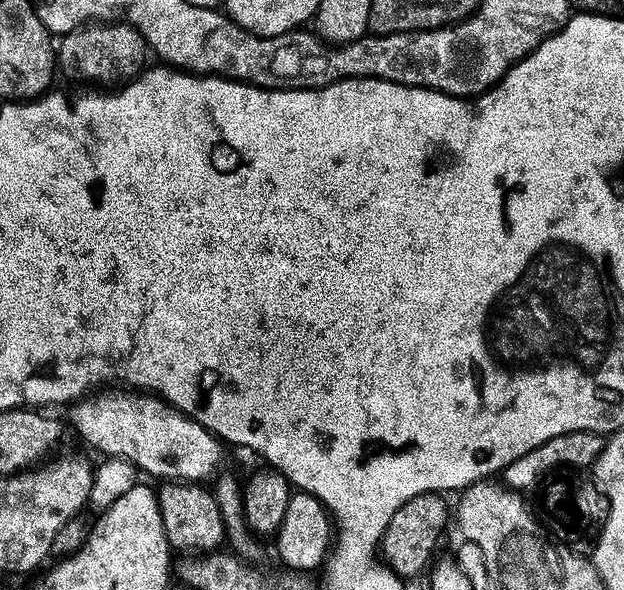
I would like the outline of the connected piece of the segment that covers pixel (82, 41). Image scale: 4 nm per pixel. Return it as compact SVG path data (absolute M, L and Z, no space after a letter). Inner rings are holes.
M125 23L90 25L65 36L58 47L58 67L72 81L86 81L116 87L139 78L148 58L145 39Z

